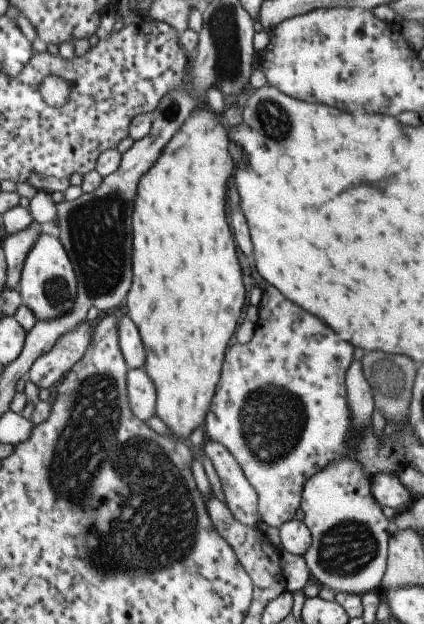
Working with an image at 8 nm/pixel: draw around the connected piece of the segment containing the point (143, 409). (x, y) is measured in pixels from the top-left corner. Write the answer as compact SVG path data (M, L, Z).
M143 369L125 372L125 396L131 414L138 420L149 420L155 415L155 388Z

